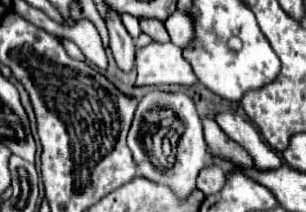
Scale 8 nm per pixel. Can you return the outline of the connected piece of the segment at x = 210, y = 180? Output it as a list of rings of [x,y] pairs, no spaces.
[[[208,165],[198,175],[198,189],[204,195],[218,193],[224,187],[224,169],[220,165]]]

